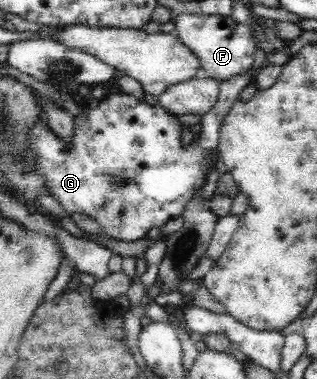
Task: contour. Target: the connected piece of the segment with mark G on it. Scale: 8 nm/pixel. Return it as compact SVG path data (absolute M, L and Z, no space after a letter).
M248 72L245 74L239 74L231 78L227 78L226 81L221 81L219 88L219 96L216 105L208 113L205 113L200 121L200 131L195 133L195 138L192 143L182 147L182 129L184 126L181 124L177 116L172 116L168 113L160 104L148 105L145 101L127 94L127 93L115 93L106 94L98 101L93 102L91 105L81 106L81 111L77 114L78 117L73 117L73 128L72 128L72 139L70 141L62 141L56 133L50 129L50 125L46 121L38 121L32 128L29 129L30 145L28 153L32 154L36 161L36 171L45 177L46 189L49 189L50 197L56 199L65 211L66 216L72 217L74 214L88 215L98 222L101 227L101 231L104 235L118 239L120 241L136 241L139 239L146 238L146 233L153 227L157 230L162 227L174 217L178 217L185 210L186 204L192 201L192 198L196 197L201 189L207 182L208 172L211 172L214 167L214 159L216 159L216 153L219 144L220 128L223 125L223 119L226 118L227 111L235 104L238 100L238 93L242 91L248 84L251 83L250 77L252 75Z

